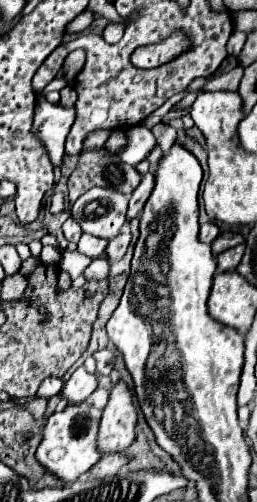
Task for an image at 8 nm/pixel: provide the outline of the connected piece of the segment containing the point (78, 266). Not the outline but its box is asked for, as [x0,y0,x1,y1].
[61,250,95,278]

